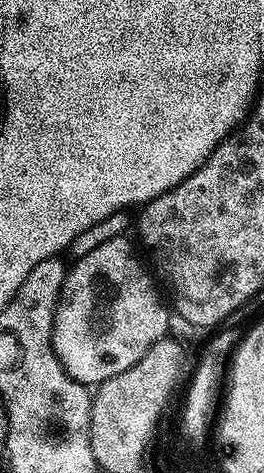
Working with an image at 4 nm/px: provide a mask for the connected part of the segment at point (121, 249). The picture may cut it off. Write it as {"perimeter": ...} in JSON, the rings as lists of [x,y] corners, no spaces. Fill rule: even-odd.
{"perimeter":[[[127,237],[110,239],[105,241],[105,245],[97,245],[97,249],[92,249],[90,253],[78,256],[74,260],[75,264],[67,267],[67,276],[55,306],[51,344],[65,373],[78,383],[98,385],[109,377],[117,377],[117,373],[125,373],[125,369],[137,365],[137,361],[145,357],[147,350],[158,339],[168,334],[168,304],[159,300],[156,280],[145,263],[143,268],[142,261],[135,256],[136,244],[132,243]]]}

